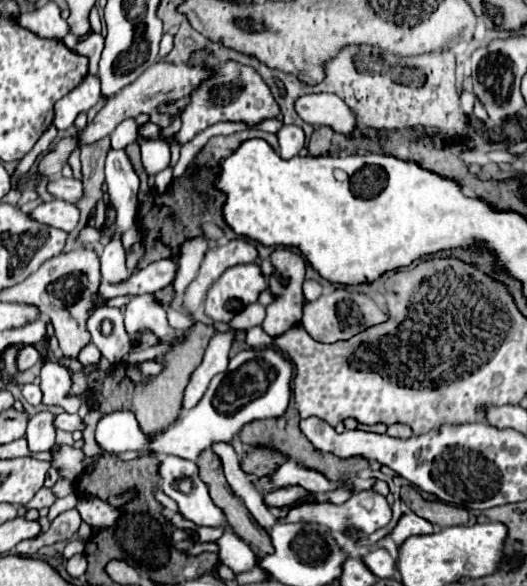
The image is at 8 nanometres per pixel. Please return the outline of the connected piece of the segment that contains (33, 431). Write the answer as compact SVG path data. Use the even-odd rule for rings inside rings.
M37 413L27 423L25 439L29 441L29 449L33 453L51 451L55 445L55 425L53 425L53 413Z

